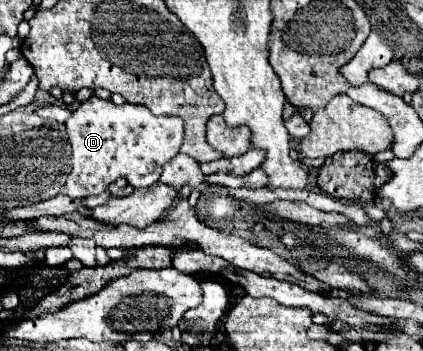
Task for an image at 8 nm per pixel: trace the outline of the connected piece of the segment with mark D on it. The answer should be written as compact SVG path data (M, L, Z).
M91 97L85 103L81 103L73 115L65 123L69 133L69 143L73 147L73 171L67 177L65 189L67 193L101 193L119 177L125 177L135 189L139 187L151 187L157 183L161 175L161 167L173 159L181 145L183 145L183 123L181 119L173 117L155 117L151 111L145 111L145 107L137 107L131 103L115 105L113 101L103 101L99 97Z

